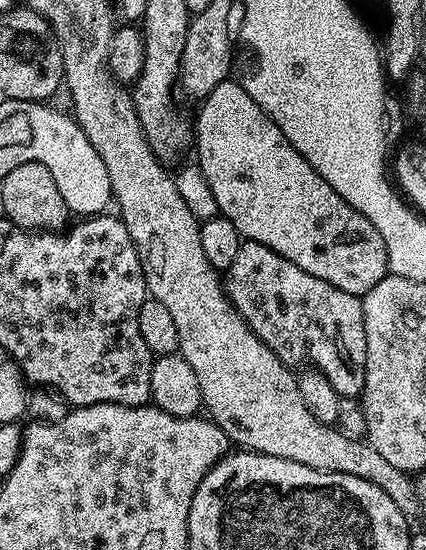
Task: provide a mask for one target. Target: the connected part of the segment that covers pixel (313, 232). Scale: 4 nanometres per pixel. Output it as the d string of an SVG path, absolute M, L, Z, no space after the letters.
M230 78L219 82L219 86L215 86L215 90L211 90L211 94L207 94L204 100L200 101L198 108L201 109L198 110L197 116L195 112L195 152L197 148L195 164L201 169L203 178L207 178L207 186L211 186L211 194L215 194L218 213L235 222L235 230L239 230L242 238L254 240L275 250L275 254L287 258L287 262L295 262L299 270L307 270L307 274L315 274L315 278L323 278L323 282L331 282L331 286L339 286L339 290L347 290L347 294L352 296L366 296L371 286L375 286L389 272L389 255L383 238L377 233L370 220L363 218L359 210L355 210L343 197L335 194L331 186L327 186L327 182L311 166L311 162L307 162L307 158L303 158L303 154L299 154L299 150L295 150L295 146L287 142L283 130L279 130L279 126L275 126L273 119L257 105L255 98L247 94L244 83L237 81L236 84L235 80Z

